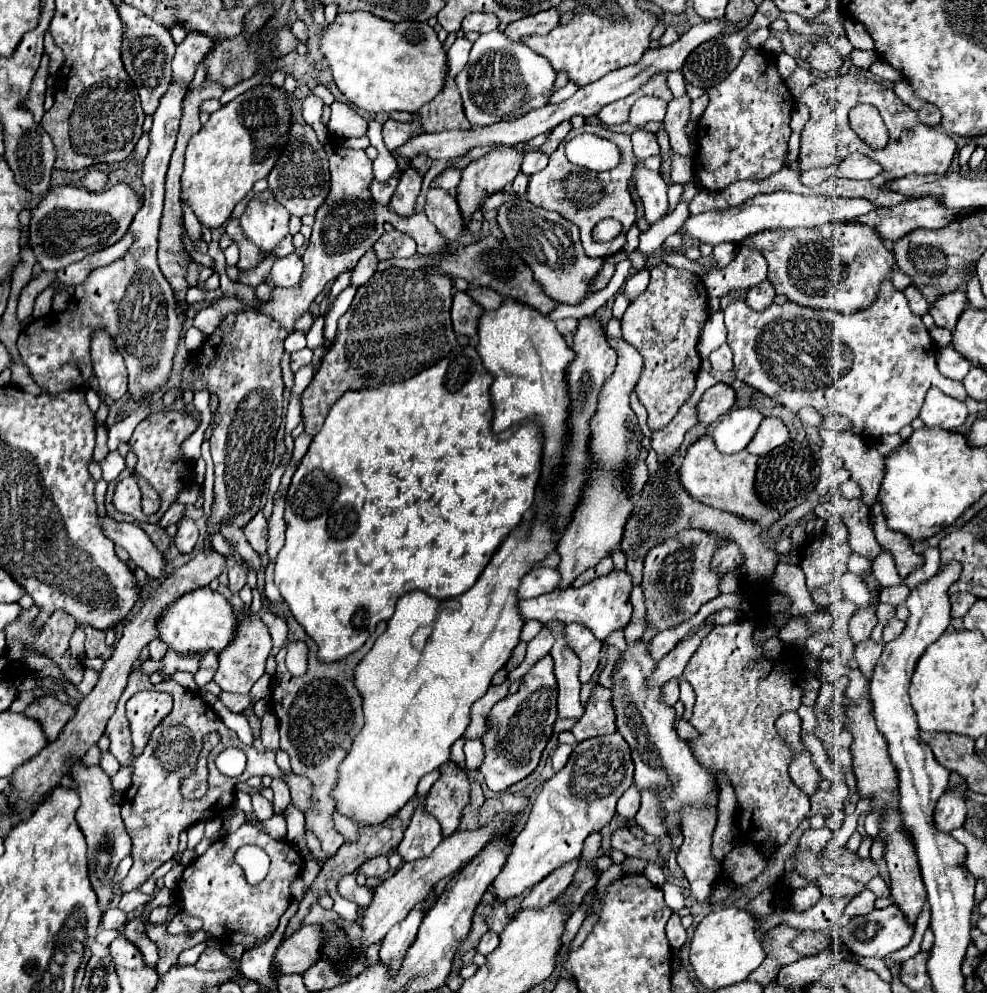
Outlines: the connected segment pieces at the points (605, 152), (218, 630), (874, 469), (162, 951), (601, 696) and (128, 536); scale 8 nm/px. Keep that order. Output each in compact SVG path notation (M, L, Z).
M578 134L566 144L566 156L572 164L588 170L612 170L620 164L620 148L605 138L595 134Z
M206 586L206 588L198 588L194 592L188 592L178 602L174 602L160 616L158 630L160 630L160 640L166 642L178 654L208 652L208 650L214 650L216 654L220 654L222 648L226 648L226 644L230 644L230 640L234 640L238 622L236 622L236 612L234 612L232 604L220 592L214 592Z
M820 430L822 440L828 444L828 448L836 450L846 464L846 470L850 472L850 478L860 486L862 490L862 502L866 506L872 506L878 502L878 490L880 482L886 472L884 456L876 450L876 444L862 442L850 432L828 432Z
M149 920L145 923L145 930L159 949L159 961L156 966L159 977L163 976L177 963L178 956L184 950L190 949L207 938L204 930L178 935L165 934L164 926L153 926Z
M596 684L586 702L586 712L574 724L572 734L576 736L578 742L594 738L594 736L614 734L616 732L614 720L616 720L616 716L614 716L612 704L610 704L610 690L604 688L602 684Z
M104 518L100 524L102 524L102 532L114 544L120 544L150 578L164 576L168 560L152 544L150 536L140 526L128 524L128 522L116 522L112 518Z

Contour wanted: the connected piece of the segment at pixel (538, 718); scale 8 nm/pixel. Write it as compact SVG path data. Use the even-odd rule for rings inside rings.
M546 654L540 658L522 678L520 688L514 696L500 700L488 716L488 732L482 738L486 758L480 766L486 786L494 792L506 790L508 786L526 778L540 762L540 754L552 736L552 726L556 716L556 680L554 680L554 660Z

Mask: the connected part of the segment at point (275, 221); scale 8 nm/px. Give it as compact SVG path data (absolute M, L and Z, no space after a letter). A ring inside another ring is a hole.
M252 198L240 217L240 225L248 240L270 252L288 234L288 210L278 202L260 202Z

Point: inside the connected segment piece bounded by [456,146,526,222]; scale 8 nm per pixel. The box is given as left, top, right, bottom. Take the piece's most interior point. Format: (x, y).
(492, 172)

